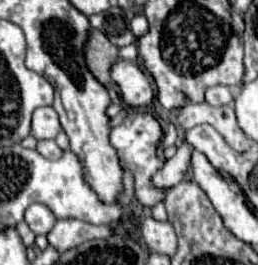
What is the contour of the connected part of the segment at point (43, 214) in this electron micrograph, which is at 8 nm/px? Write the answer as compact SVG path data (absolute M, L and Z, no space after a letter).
M33 204L29 206L29 210L25 210L25 222L29 224L29 228L35 232L35 234L49 234L49 230L53 228L55 224L55 216L53 212L47 208L47 206L41 206L41 204Z

